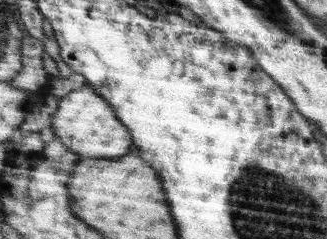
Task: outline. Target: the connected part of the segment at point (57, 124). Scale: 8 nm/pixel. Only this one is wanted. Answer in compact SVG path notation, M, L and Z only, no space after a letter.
M89 85L77 90L63 92L56 110L51 114L50 127L55 137L74 151L81 158L115 159L126 155L133 143L133 135L123 122L117 118L117 113L105 97L101 97Z

